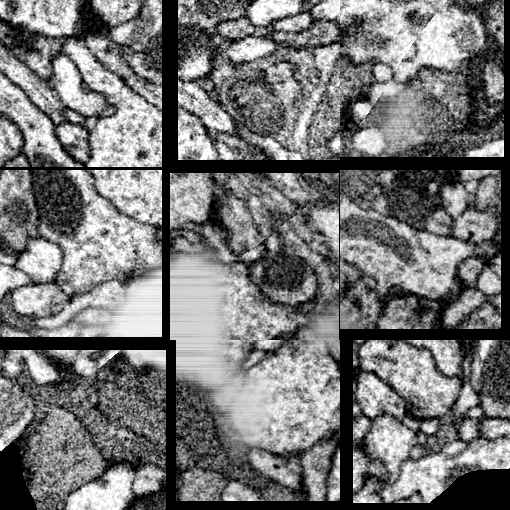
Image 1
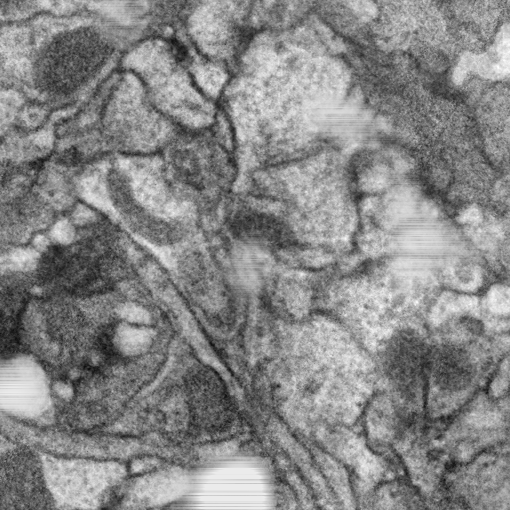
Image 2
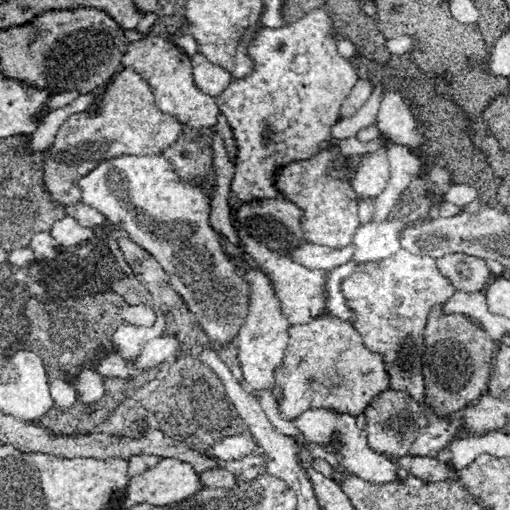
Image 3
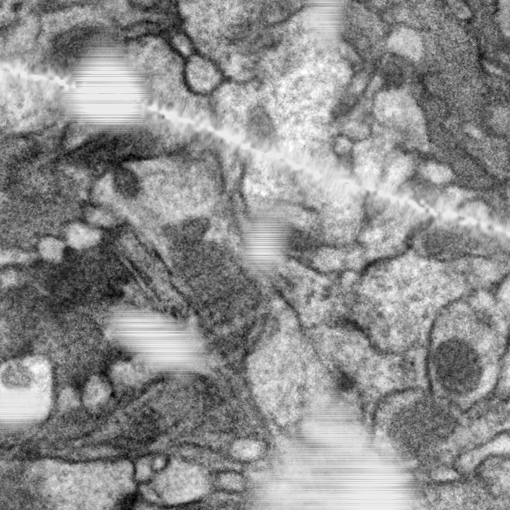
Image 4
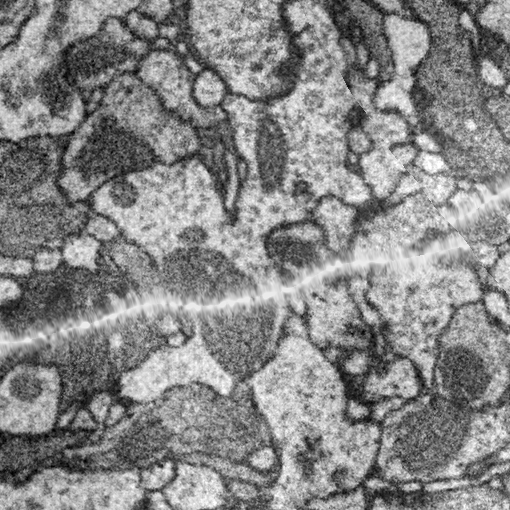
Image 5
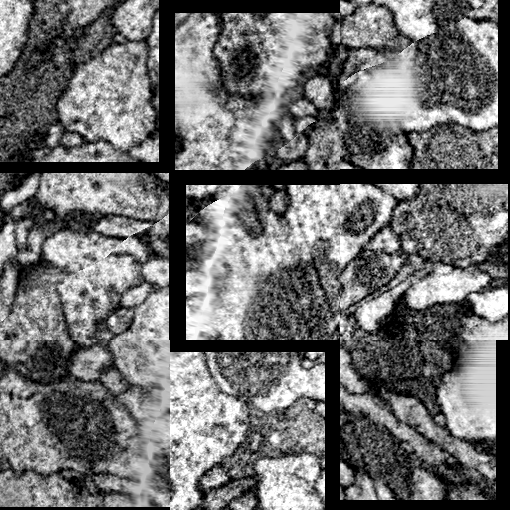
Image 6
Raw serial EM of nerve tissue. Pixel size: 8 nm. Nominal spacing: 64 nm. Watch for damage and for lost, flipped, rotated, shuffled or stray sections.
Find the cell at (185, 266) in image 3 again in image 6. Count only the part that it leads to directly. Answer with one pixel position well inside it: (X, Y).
(278, 311)

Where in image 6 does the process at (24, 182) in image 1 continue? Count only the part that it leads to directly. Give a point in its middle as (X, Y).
(29, 330)

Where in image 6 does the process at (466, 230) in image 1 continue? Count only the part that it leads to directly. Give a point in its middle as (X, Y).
(348, 118)

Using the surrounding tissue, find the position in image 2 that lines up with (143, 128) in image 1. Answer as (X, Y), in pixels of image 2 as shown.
(305, 410)

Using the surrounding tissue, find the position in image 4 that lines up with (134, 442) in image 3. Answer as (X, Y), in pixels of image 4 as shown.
(141, 444)

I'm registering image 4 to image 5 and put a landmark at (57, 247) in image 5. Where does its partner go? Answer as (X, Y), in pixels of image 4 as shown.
(62, 236)

